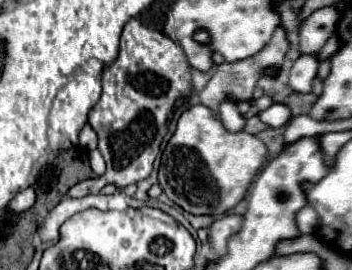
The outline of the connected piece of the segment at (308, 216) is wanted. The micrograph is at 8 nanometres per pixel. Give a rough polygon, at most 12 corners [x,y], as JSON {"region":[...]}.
{"region":[[305,206],[297,212],[295,224],[301,234],[315,234],[317,214]]}

